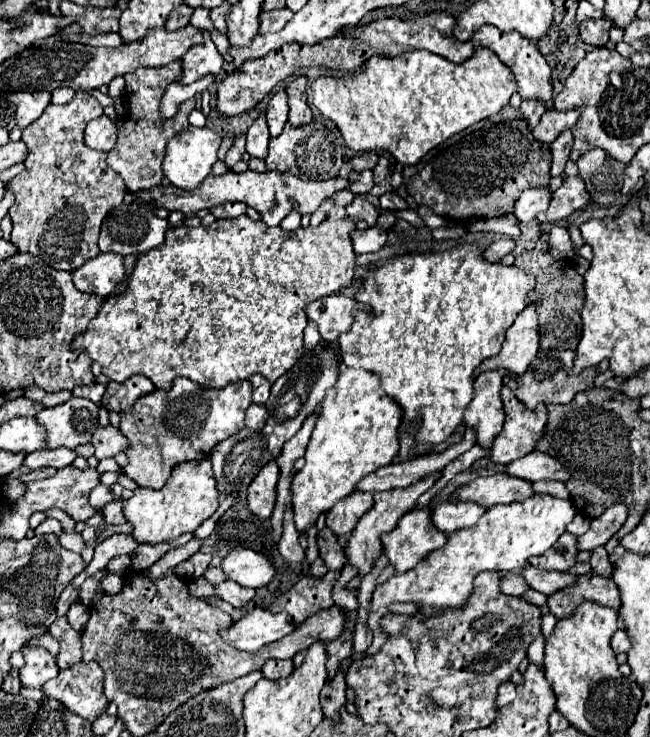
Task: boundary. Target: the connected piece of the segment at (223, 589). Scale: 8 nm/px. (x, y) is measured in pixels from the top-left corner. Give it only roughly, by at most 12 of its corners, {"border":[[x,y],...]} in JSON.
{"border":[[230,579],[216,585],[224,601],[244,607],[256,595]]}

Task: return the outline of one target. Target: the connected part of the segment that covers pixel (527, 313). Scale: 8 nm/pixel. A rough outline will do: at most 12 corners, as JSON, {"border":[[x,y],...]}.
{"border":[[530,305],[508,329],[500,355],[476,375],[508,369],[522,375],[538,351],[536,309]]}

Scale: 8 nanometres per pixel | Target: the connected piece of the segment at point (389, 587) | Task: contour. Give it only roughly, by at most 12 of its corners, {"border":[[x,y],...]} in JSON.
{"border":[[550,495],[486,509],[414,569],[372,609],[462,607],[486,569],[520,571],[576,509]]}

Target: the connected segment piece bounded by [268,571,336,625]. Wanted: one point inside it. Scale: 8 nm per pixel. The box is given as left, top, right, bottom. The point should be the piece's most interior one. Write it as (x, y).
(311, 594)

